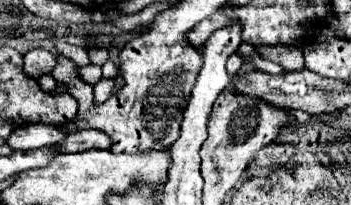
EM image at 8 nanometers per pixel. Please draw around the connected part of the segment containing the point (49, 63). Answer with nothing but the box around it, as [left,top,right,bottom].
[24,48,56,78]

